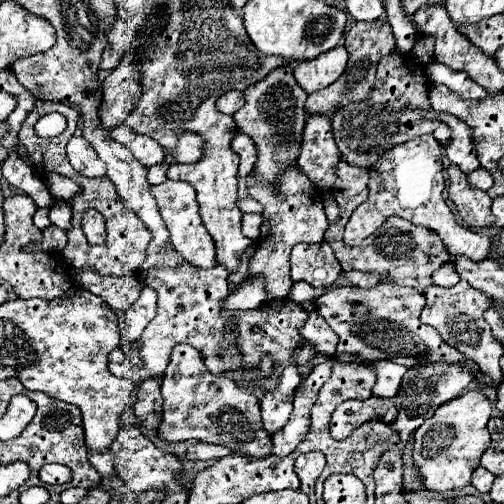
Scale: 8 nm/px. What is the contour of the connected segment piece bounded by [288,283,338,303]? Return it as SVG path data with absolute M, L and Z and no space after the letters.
M296 283L292 289L290 289L290 299L294 303L304 303L304 301L314 301L318 299L320 295L324 295L326 291L330 291L332 287L338 287L338 283L334 285L328 285L328 287L310 287L308 283Z

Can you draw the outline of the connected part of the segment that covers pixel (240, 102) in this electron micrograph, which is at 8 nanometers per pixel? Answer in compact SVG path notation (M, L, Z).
M230 91L230 93L224 93L218 103L216 103L218 111L222 113L228 113L228 115L234 115L238 109L244 107L244 95L240 91Z

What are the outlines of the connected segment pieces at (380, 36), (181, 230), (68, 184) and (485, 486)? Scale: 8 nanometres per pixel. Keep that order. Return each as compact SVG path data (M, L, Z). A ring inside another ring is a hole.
M376 19L376 21L356 21L356 23L352 23L352 27L346 33L344 47L350 53L348 67L346 67L344 75L336 83L332 83L332 87L326 87L324 91L308 95L308 99L306 99L306 111L310 115L314 115L314 113L332 115L334 109L342 107L344 103L364 99L368 95L368 91L372 89L372 83L376 79L376 65L378 65L380 57L392 53L396 45L394 45L392 29L386 23L386 19Z
M167 179L165 182L152 186L152 195L157 202L157 206L162 215L162 221L170 233L170 243L172 247L194 267L216 267L216 249L210 233L202 225L200 213L198 213L198 203L196 203L196 192L192 185L183 181L173 181Z
M50 173L44 179L44 183L48 188L48 191L56 197L56 199L62 199L62 201L70 201L74 199L78 193L80 193L80 187L76 181L64 177L64 175L58 175L58 173Z
M476 467L474 475L472 475L472 485L480 491L480 493L488 493L490 487L494 483L494 475L490 471L484 471L484 467Z

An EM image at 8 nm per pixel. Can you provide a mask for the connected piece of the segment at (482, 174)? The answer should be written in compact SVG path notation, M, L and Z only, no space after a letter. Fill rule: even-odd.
M484 167L468 173L468 181L476 187L476 189L484 189L488 191L492 185L494 185L494 179L492 179L492 173L488 173Z

